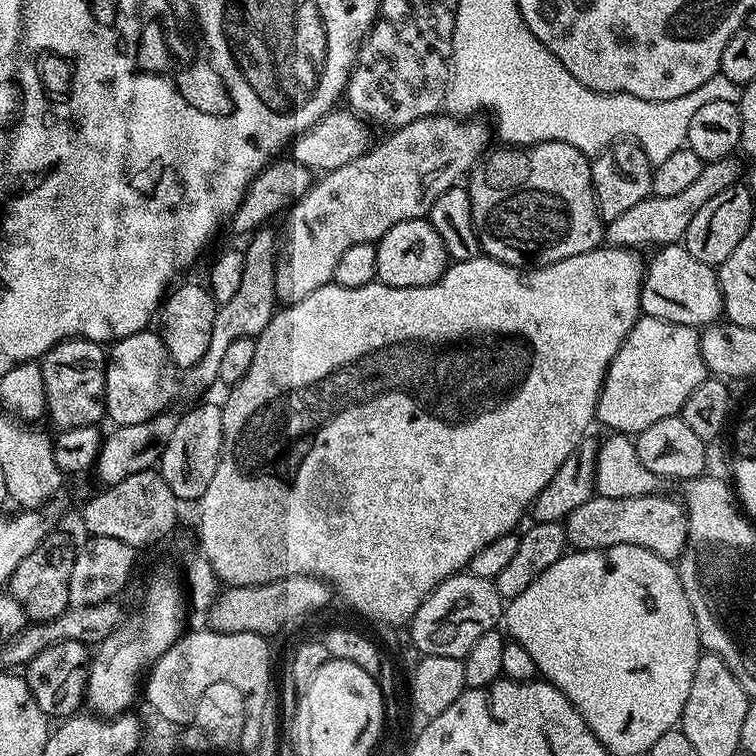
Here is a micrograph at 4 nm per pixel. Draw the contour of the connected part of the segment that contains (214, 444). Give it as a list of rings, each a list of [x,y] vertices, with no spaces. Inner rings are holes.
[[[200,404],[197,408],[189,410],[185,416],[181,415],[174,426],[174,434],[170,434],[170,442],[166,442],[166,450],[160,456],[158,471],[160,477],[166,482],[166,486],[170,486],[170,490],[174,490],[176,499],[181,502],[199,501],[202,494],[206,494],[206,486],[210,486],[210,482],[214,479],[214,470],[218,470],[218,462],[220,461],[220,451],[222,450],[222,414],[223,407],[217,404]]]

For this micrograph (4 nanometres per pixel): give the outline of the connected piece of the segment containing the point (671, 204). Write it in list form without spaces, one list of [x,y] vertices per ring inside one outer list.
[[[735,159],[709,160],[704,165],[702,174],[689,186],[688,189],[678,194],[670,194],[670,198],[649,195],[647,200],[638,202],[638,206],[630,206],[626,214],[607,221],[606,240],[614,248],[631,248],[633,250],[645,250],[651,244],[663,246],[674,244],[684,239],[686,226],[694,219],[694,214],[714,198],[714,194],[722,194],[722,190],[729,188],[731,184],[737,183],[742,176],[742,168],[735,164]]]

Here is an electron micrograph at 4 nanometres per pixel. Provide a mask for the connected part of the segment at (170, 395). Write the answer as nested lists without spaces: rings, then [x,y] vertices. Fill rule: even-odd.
[[[159,331],[135,332],[115,341],[106,356],[106,386],[104,387],[104,407],[107,419],[113,425],[146,422],[160,412],[169,411],[178,388],[178,369],[164,345]]]

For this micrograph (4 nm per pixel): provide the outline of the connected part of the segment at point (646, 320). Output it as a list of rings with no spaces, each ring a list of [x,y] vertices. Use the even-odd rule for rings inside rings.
[[[641,315],[604,375],[596,420],[616,434],[639,434],[646,426],[677,415],[686,398],[709,376],[697,329]]]

